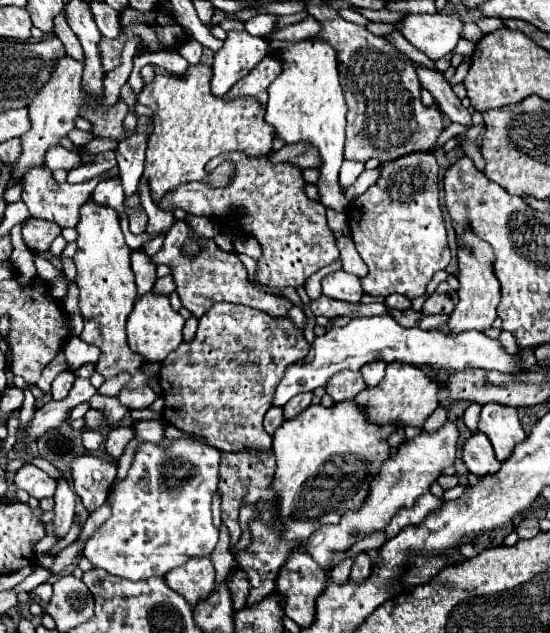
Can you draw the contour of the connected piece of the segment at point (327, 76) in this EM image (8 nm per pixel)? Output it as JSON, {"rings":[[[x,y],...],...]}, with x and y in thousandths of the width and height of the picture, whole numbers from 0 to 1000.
{"rings":[[[549,63],[538,70],[524,66],[495,66],[491,85],[505,88],[516,104],[513,117],[487,139],[487,167],[484,167],[484,196],[498,202],[502,218],[520,227],[560,224],[582,243],[582,281],[575,288],[582,319],[593,329],[611,335],[625,335],[633,329],[633,316],[615,294],[615,272],[625,256],[625,202],[629,202],[629,161],[622,152],[622,136],[615,126],[611,107],[611,82],[593,66],[564,66]]]}

